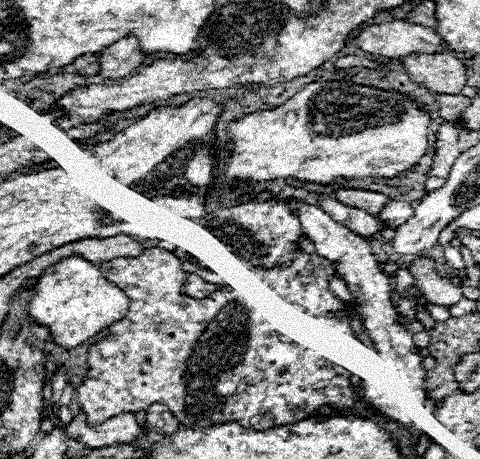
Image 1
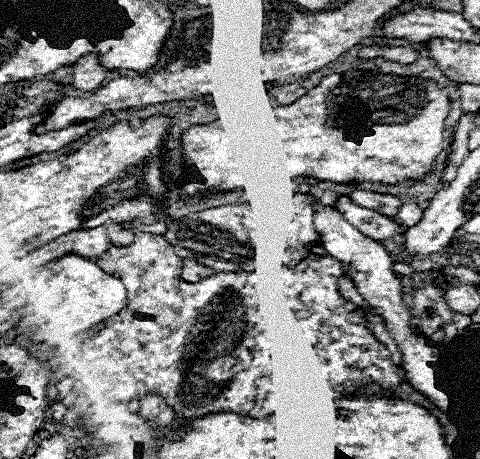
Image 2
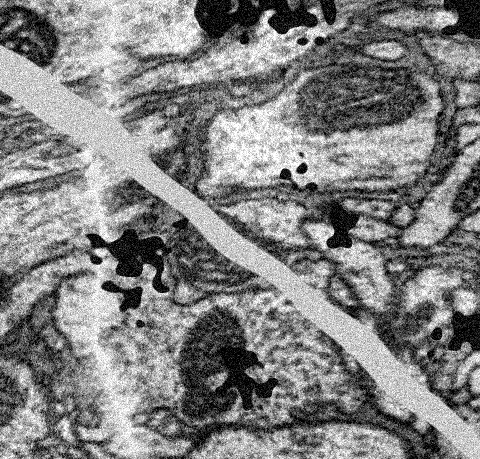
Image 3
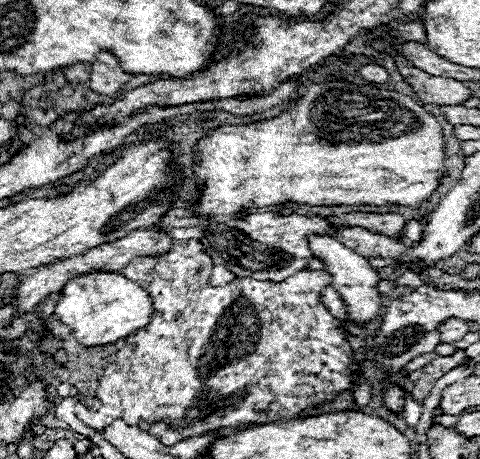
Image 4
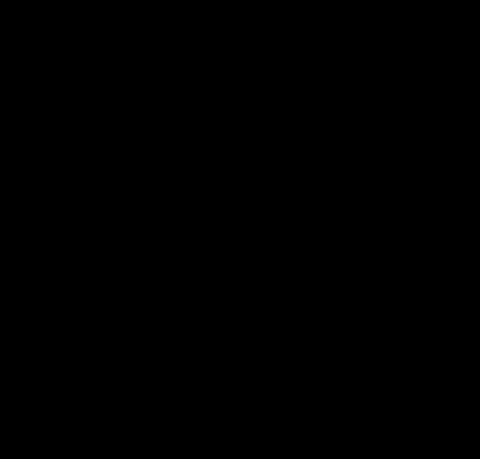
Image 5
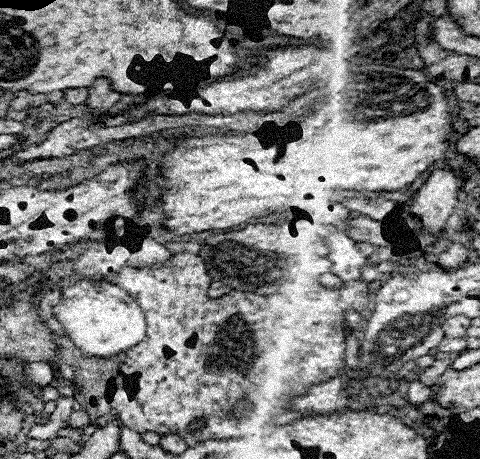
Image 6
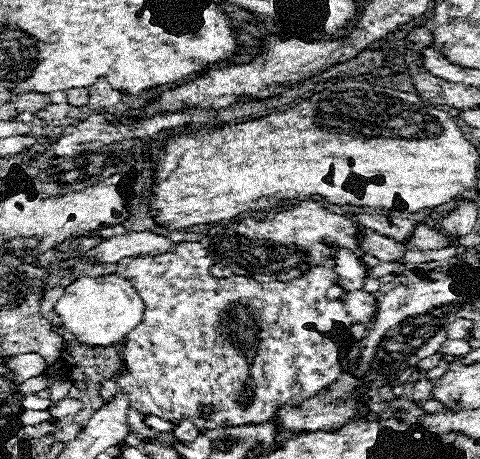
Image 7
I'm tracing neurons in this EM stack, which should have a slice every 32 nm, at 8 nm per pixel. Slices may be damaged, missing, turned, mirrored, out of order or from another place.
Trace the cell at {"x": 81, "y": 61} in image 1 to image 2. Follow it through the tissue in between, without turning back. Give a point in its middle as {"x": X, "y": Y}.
{"x": 66, "y": 75}

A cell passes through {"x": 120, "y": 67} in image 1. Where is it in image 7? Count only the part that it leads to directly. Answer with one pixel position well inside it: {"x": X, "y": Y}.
{"x": 103, "y": 95}

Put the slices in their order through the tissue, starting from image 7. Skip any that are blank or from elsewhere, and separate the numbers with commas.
7, 6, 4, 3, 2, 1

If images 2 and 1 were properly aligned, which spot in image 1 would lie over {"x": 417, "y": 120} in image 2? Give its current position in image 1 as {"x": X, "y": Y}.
{"x": 402, "y": 126}

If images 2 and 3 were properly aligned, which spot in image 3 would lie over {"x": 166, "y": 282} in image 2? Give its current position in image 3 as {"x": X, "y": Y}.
{"x": 157, "y": 302}

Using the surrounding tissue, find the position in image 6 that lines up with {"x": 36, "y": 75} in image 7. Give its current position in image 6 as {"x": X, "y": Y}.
{"x": 34, "y": 75}

